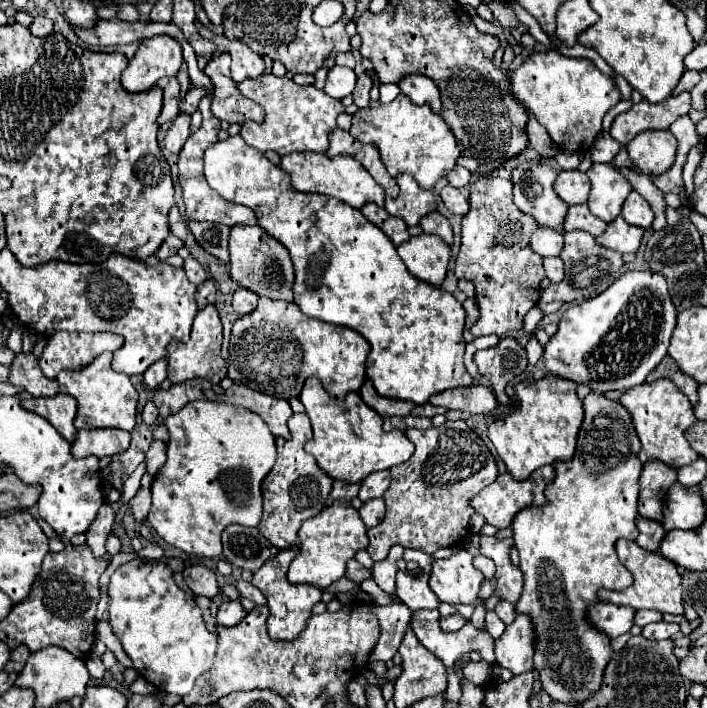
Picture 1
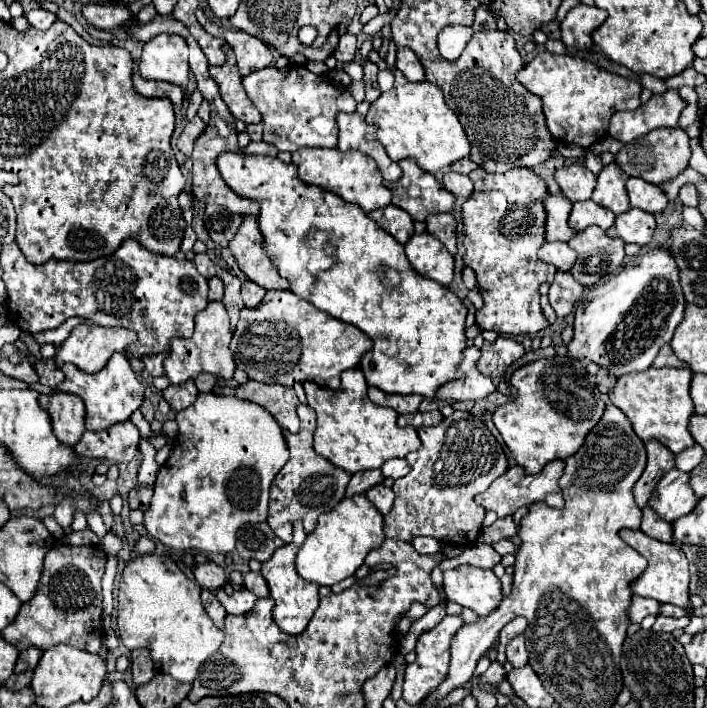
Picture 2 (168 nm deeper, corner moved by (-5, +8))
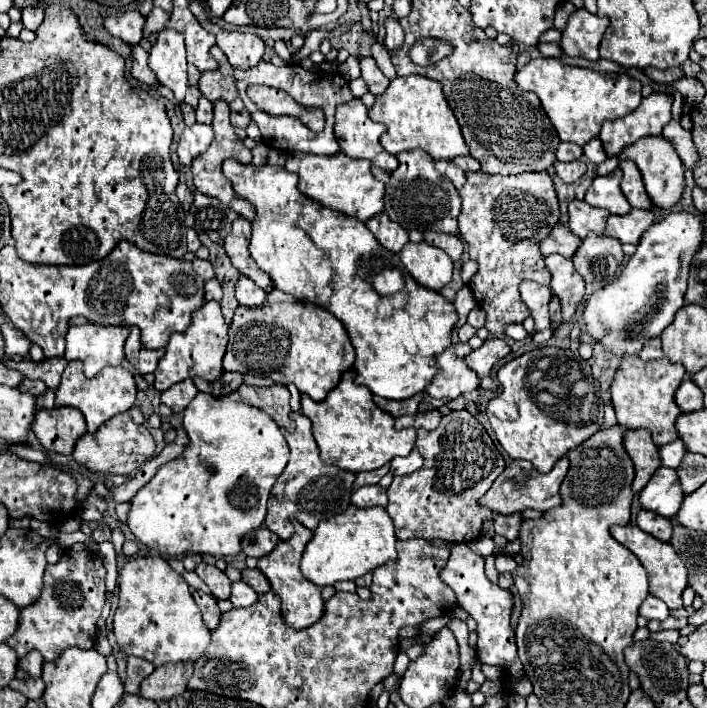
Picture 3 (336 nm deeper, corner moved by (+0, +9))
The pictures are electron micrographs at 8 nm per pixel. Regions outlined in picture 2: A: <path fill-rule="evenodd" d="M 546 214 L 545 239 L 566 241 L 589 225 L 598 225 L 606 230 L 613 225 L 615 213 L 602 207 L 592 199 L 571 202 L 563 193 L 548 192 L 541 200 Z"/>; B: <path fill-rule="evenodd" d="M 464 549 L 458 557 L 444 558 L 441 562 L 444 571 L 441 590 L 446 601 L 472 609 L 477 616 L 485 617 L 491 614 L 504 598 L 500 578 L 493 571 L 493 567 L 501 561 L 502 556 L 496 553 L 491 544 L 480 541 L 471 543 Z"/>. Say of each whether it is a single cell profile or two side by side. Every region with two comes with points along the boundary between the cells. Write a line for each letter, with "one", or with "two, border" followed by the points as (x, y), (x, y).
A: two, border (572, 202), (567, 223), (575, 231)
B: two, border (492, 570), (470, 563), (461, 563), (444, 571)

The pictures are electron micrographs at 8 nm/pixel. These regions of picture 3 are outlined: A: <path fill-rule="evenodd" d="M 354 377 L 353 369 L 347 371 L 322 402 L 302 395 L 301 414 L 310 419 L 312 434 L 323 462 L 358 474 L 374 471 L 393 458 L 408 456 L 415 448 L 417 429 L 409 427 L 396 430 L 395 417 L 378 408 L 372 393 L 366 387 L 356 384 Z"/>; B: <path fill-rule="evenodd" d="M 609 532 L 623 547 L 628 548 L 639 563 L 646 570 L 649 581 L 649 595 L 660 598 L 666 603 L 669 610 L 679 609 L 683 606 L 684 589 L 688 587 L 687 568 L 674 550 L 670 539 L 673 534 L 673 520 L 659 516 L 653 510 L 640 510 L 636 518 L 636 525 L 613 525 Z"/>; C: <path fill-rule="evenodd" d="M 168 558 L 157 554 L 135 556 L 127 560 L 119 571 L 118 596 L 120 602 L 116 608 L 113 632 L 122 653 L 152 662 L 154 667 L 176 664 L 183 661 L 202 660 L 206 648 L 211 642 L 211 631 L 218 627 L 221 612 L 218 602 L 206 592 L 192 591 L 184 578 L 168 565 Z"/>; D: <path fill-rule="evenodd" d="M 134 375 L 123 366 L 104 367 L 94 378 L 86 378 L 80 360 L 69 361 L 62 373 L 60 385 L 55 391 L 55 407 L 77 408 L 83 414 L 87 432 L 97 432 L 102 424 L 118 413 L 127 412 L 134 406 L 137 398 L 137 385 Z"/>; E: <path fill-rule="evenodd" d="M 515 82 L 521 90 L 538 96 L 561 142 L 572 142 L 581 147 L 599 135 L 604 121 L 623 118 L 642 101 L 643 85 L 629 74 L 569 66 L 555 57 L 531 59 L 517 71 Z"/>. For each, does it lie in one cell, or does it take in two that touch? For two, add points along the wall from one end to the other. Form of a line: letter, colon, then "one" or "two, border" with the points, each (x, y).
A: one
B: two, border (636, 525), (659, 539), (669, 541)
C: two, border (192, 591), (191, 596), (194, 603), (201, 614), (203, 623), (210, 631)
D: one
E: one

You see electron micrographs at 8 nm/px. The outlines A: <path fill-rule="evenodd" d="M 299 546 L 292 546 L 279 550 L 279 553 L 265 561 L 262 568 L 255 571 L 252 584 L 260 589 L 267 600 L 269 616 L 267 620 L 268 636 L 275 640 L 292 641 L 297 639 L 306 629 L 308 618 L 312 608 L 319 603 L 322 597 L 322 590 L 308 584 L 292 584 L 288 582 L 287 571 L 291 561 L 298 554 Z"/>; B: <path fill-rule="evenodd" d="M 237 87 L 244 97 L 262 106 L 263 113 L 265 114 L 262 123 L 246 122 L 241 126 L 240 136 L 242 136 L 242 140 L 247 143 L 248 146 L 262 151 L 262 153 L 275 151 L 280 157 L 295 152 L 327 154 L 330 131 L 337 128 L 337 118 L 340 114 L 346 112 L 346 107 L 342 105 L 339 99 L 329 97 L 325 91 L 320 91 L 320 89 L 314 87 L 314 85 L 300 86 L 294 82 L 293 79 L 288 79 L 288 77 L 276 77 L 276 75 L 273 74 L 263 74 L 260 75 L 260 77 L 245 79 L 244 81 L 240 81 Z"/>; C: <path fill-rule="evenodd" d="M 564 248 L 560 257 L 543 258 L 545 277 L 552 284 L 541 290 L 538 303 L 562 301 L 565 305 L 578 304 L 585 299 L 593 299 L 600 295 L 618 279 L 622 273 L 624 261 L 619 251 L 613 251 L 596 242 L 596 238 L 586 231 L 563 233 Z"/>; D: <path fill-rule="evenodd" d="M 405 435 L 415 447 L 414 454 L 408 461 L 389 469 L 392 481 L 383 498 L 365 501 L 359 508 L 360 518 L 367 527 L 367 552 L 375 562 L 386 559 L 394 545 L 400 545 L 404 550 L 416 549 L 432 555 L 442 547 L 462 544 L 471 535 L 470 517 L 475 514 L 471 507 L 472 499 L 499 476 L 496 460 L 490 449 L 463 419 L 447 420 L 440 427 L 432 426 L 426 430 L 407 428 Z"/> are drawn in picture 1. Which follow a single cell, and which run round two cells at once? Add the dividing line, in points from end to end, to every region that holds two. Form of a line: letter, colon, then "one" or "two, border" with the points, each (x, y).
A: one
B: one
C: two, border (561, 257), (564, 265), (564, 276), (561, 280), (552, 284)
D: two, border (383, 497), (385, 504), (383, 517), (378, 524), (367, 528)

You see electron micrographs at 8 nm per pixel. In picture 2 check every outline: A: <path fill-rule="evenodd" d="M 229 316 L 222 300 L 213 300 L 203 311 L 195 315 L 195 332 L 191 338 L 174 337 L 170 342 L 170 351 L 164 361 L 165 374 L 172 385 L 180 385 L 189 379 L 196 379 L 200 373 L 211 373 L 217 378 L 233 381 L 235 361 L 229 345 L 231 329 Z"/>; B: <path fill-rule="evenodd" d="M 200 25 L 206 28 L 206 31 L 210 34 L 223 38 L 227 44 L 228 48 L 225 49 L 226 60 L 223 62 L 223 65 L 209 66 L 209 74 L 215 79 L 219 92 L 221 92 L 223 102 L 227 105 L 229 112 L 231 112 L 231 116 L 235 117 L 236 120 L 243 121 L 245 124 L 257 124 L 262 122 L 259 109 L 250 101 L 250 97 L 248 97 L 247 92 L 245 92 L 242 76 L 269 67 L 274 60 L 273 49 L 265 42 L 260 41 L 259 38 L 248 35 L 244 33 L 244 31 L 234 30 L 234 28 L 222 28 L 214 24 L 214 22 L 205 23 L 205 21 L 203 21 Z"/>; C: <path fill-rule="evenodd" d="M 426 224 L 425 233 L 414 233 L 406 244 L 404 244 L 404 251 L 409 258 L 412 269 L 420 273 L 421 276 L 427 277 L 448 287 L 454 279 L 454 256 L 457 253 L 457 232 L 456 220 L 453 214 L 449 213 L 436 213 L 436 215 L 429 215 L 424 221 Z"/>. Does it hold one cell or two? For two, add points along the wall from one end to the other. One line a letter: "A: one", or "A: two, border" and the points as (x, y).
A: one
B: two, border (227, 48), (234, 55), (236, 67), (241, 76)
C: two, border (426, 232), (430, 232), (453, 256)

